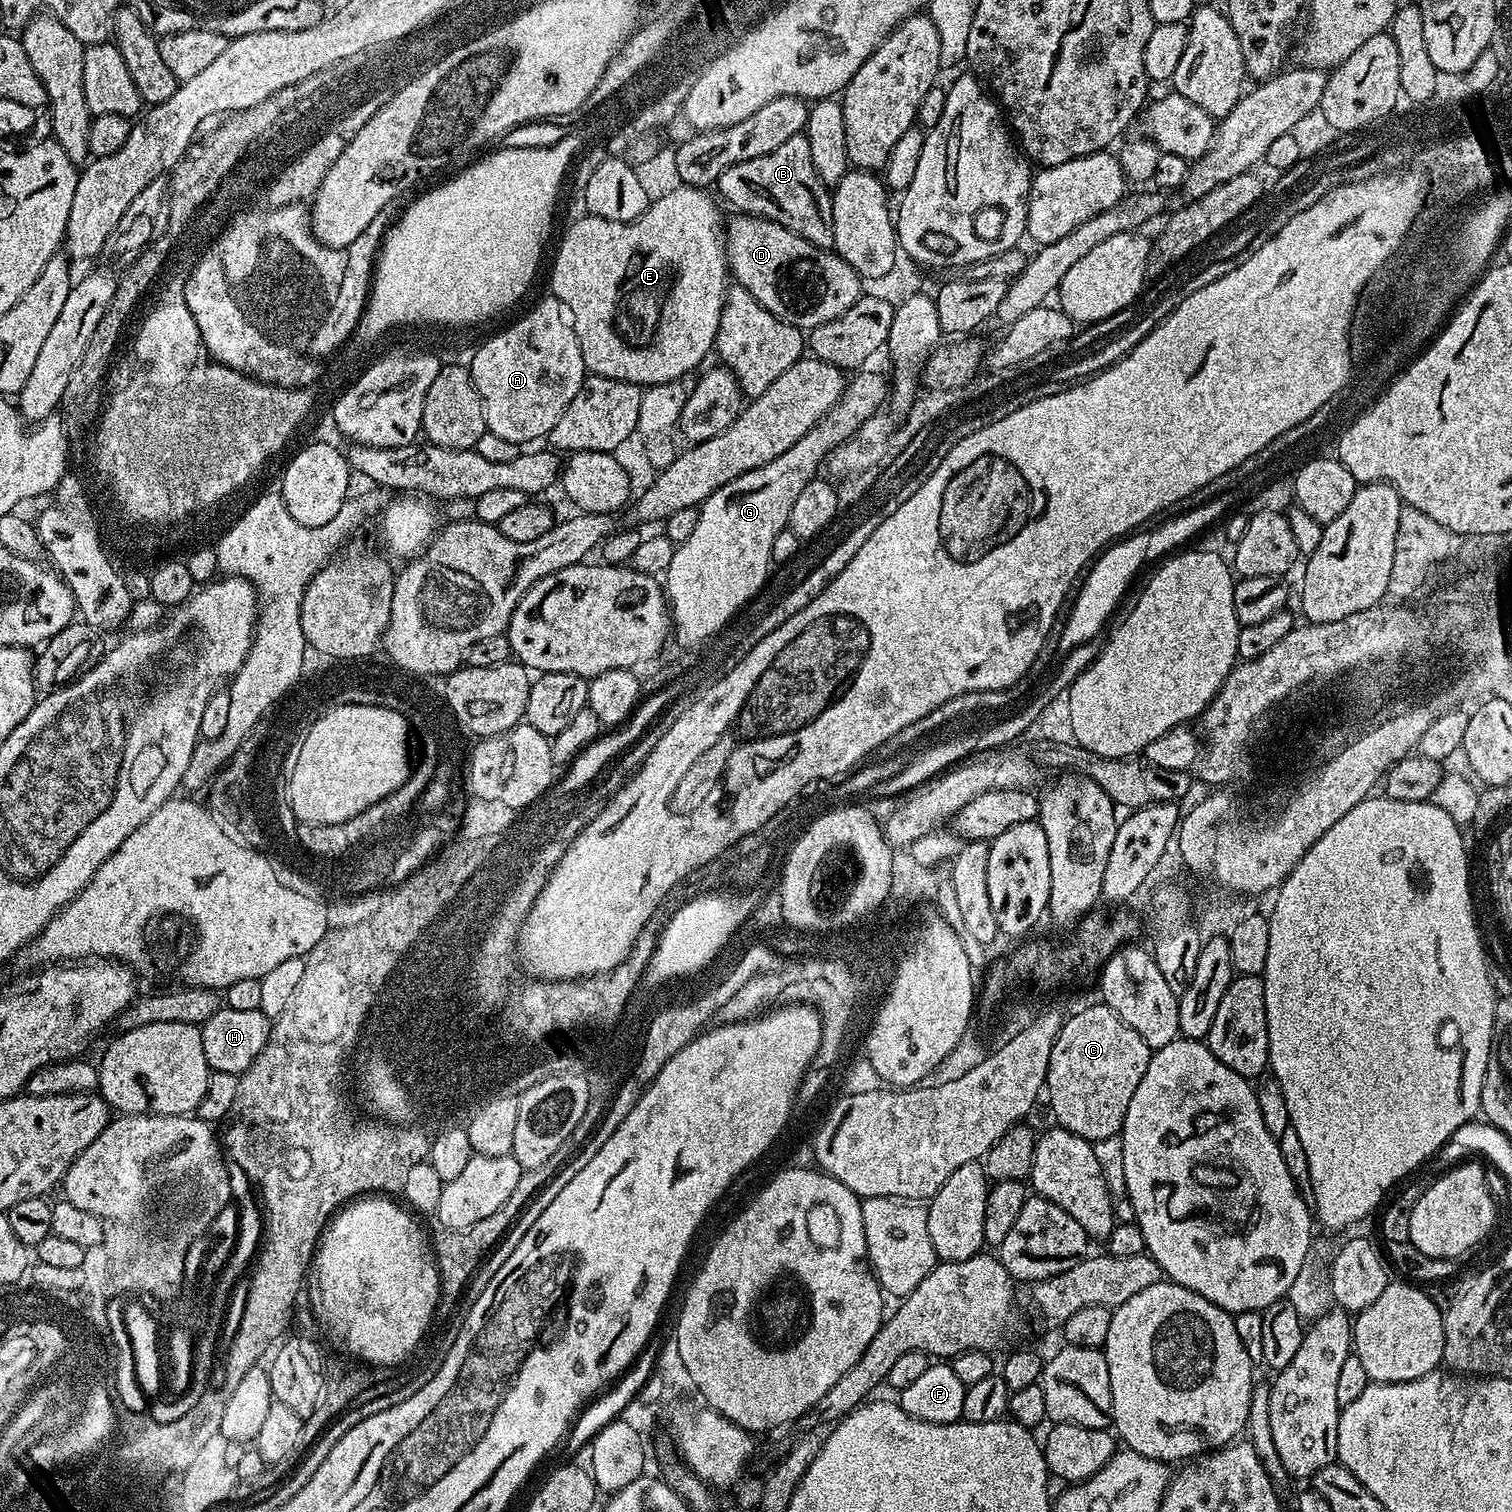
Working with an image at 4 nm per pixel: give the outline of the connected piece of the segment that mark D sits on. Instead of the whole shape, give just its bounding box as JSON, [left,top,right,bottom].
[726,214,861,330]

